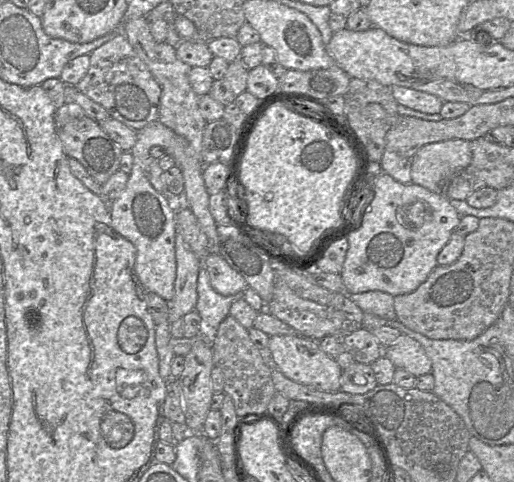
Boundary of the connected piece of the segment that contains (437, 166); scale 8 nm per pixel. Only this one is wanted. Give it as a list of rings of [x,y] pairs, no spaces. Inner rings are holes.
[[[452,139],[424,145],[410,159],[411,182],[444,194],[448,182],[471,160],[471,141],[468,140]]]

